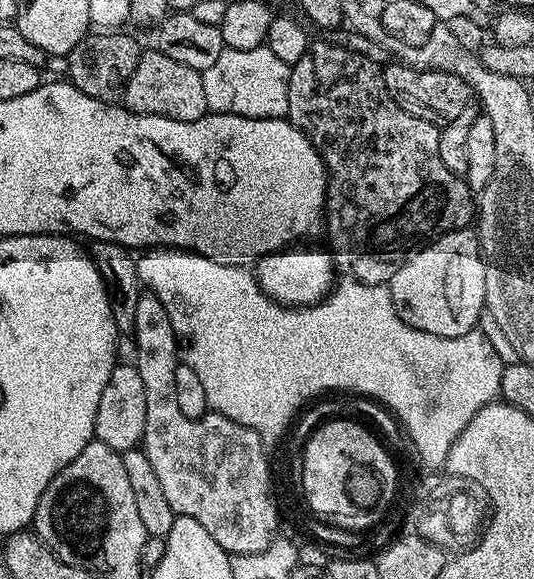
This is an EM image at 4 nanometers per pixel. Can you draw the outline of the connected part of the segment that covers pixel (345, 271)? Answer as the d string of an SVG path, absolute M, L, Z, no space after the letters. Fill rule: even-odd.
M314 41L310 45L309 51L303 56L303 60L296 62L290 69L287 118L295 128L299 128L307 135L313 147L321 153L322 160L325 161L325 173L329 176L329 186L325 190L323 226L326 231L329 229L330 244L328 243L328 245L331 247L336 269L344 277L354 278L356 282L366 282L372 286L388 284L391 276L395 276L395 272L399 272L399 268L409 259L410 254L414 254L422 246L428 246L433 239L438 238L441 234L446 234L449 230L464 230L474 221L474 191L469 189L469 184L464 177L451 173L443 165L443 159L439 157L440 129L434 122L419 120L419 116L411 116L411 112L399 108L399 104L385 87L385 72L382 63L373 58L368 58L366 54L348 50L343 44L332 46L329 42Z

